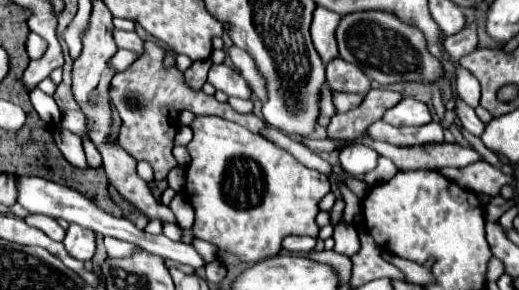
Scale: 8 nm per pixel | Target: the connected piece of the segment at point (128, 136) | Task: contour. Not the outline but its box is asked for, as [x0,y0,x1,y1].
[109,41,267,181]

